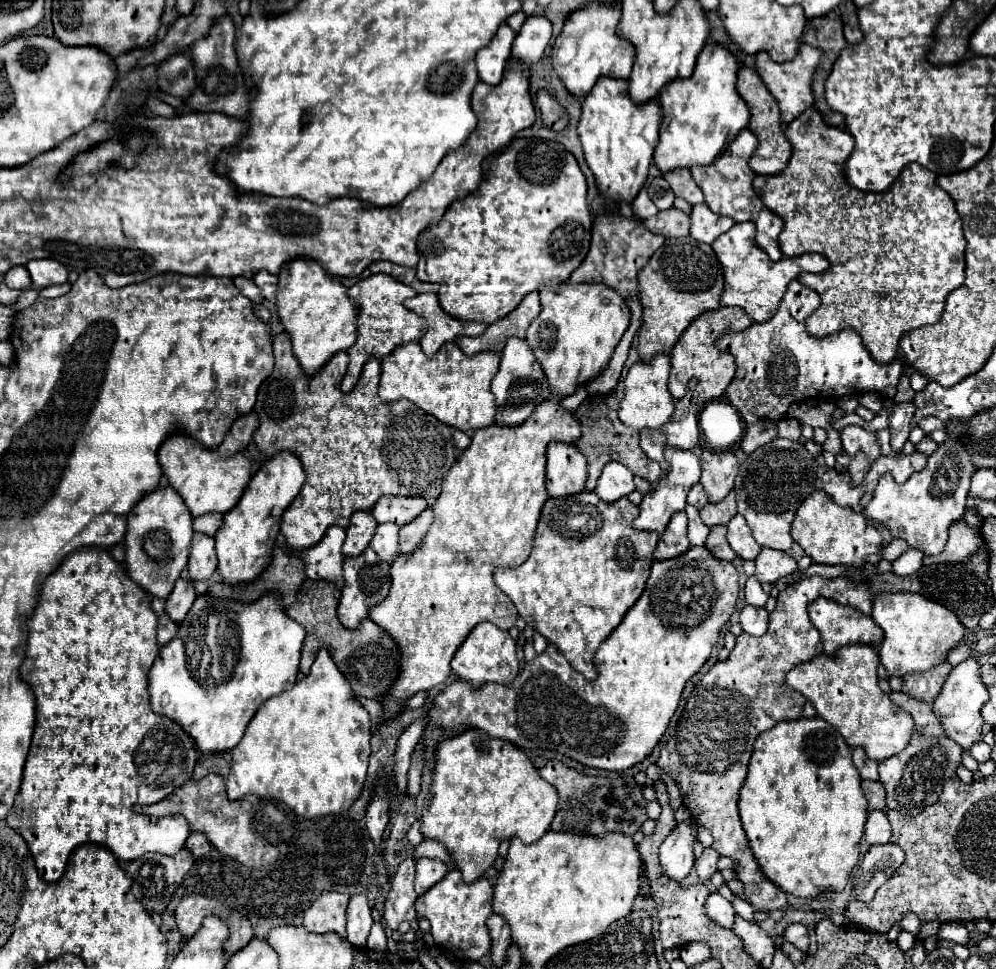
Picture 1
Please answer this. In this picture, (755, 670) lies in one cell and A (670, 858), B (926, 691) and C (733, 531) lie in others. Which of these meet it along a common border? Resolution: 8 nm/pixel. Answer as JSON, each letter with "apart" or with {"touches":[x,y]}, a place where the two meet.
{"A":{"touches":[694,820]},"B":"apart","C":"apart"}

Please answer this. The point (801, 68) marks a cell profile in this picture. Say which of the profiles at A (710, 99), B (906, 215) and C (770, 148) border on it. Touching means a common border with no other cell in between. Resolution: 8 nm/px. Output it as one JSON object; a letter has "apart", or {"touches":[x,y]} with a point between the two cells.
{"A":"apart","B":{"touches":[798,115]},"C":{"touches":[772,95]}}

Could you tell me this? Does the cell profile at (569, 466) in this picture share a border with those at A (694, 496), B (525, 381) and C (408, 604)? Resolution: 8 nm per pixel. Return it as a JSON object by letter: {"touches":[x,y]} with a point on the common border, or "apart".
{"A":"apart","B":"apart","C":{"touches":[546,461]}}

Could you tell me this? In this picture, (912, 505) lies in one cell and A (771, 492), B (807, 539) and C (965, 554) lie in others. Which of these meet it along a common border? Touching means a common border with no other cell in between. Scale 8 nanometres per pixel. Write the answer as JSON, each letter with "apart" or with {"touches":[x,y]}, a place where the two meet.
{"A":{"touches":[912,473]},"B":{"touches":[882,525]},"C":{"touches":[946,541]}}

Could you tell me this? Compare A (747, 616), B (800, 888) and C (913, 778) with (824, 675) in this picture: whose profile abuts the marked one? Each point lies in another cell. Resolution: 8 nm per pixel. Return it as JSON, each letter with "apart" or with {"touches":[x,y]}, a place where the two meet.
{"A":"apart","B":{"touches":[837,729]},"C":{"touches":[897,752]}}

